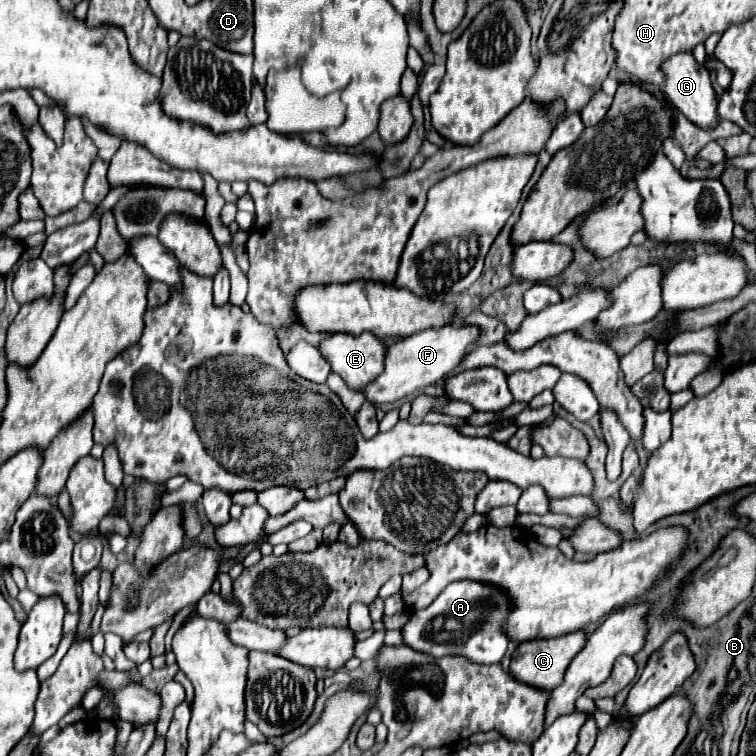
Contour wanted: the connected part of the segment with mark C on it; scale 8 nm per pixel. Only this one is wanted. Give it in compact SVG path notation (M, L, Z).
M583 629L577 633L565 633L563 637L553 639L531 639L519 643L511 657L511 673L513 677L519 677L519 681L527 681L527 685L539 685L541 689L555 689L565 675L565 669L569 667L569 661L585 647L587 635Z

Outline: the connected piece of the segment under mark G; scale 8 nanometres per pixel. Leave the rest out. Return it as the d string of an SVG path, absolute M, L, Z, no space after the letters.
M683 51L683 53L671 55L669 59L665 59L661 69L665 73L663 93L669 99L669 103L677 111L681 111L689 121L693 121L695 125L699 125L703 129L711 129L713 125L717 125L717 115L715 115L717 97L715 97L715 91L711 87L709 71L705 69L705 65L699 65L689 51Z

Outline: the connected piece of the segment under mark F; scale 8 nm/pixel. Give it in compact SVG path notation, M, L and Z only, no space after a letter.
M445 325L443 329L437 331L427 329L403 337L395 343L389 343L385 349L383 373L361 389L365 401L373 405L391 405L413 395L417 389L443 379L443 375L447 375L451 369L459 365L459 361L463 359L463 355L467 355L467 351L473 347L477 337L479 337L479 329L473 325L463 325L459 329L455 325Z

